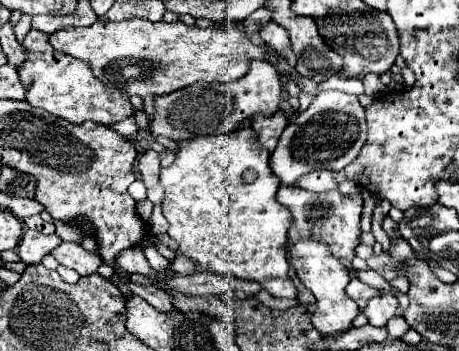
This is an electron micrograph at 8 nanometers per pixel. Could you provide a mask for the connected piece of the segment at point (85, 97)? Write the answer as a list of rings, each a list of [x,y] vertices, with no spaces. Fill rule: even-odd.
[[[32,29],[24,39],[24,47],[28,51],[28,61],[22,67],[18,67],[18,73],[26,89],[26,101],[30,105],[40,107],[70,123],[94,121],[94,123],[114,125],[134,113],[130,97],[126,93],[118,91],[114,85],[104,85],[102,81],[98,81],[92,75],[92,69],[88,63],[76,57],[70,57],[66,53],[54,51],[48,45],[46,33]]]

